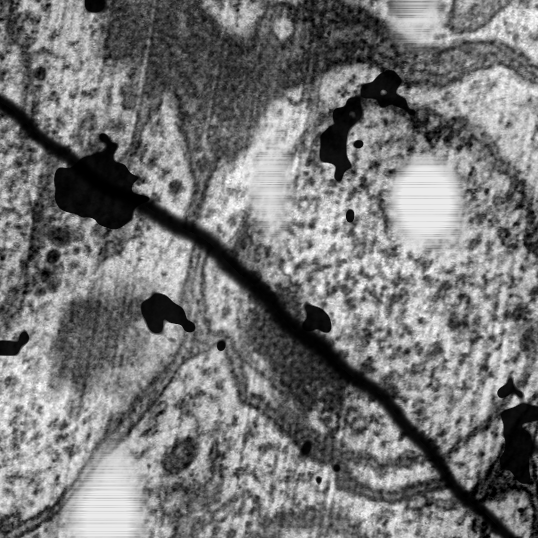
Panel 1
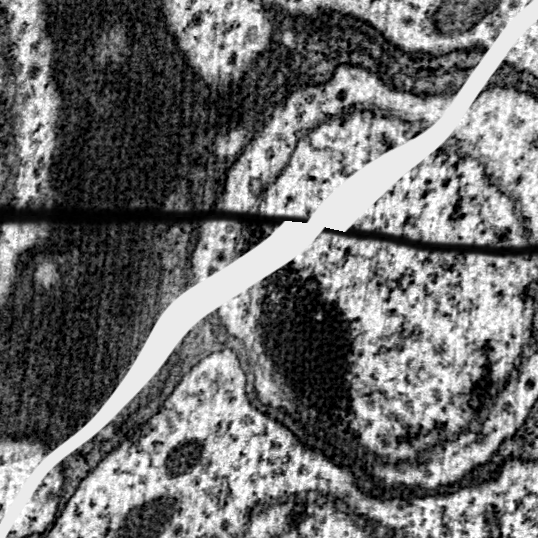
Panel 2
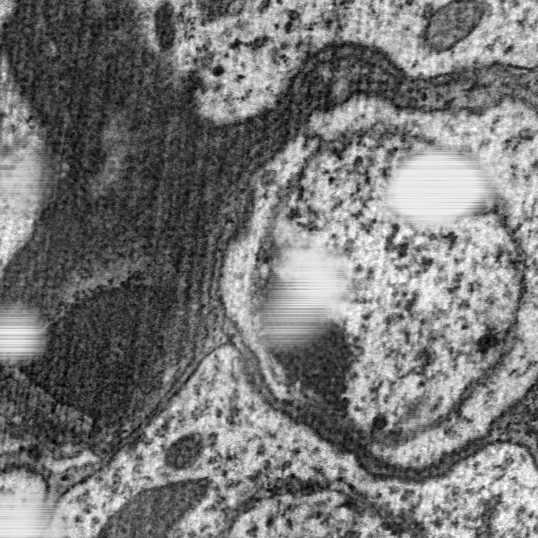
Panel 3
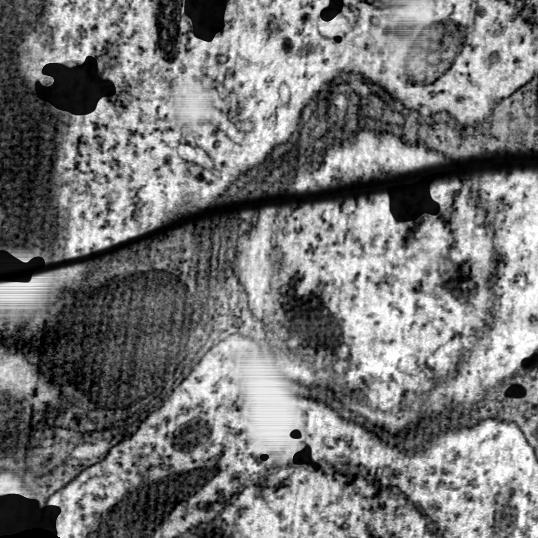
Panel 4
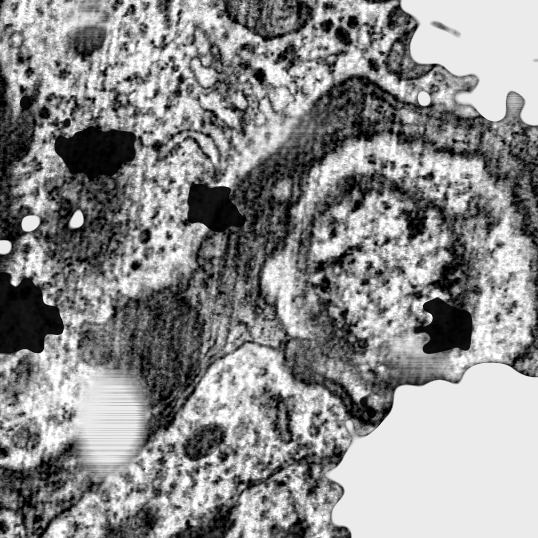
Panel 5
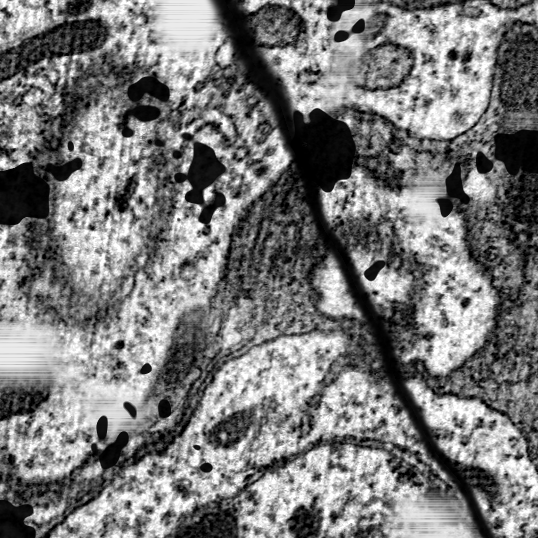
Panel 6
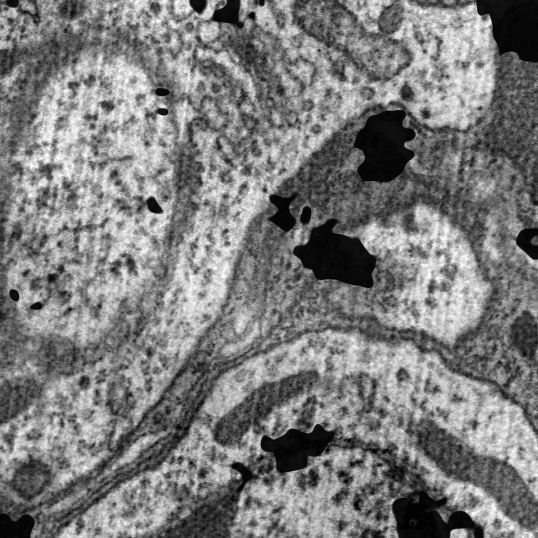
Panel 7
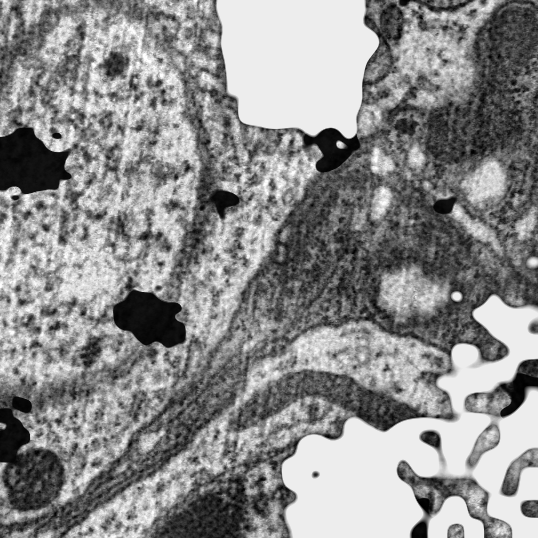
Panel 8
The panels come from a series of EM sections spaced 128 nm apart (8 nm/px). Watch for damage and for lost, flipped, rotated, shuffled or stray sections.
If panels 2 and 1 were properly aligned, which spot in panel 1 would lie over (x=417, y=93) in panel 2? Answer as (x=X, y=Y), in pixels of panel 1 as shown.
(x=419, y=101)

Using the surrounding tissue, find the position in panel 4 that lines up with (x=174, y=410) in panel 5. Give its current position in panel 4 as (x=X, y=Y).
(x=172, y=400)

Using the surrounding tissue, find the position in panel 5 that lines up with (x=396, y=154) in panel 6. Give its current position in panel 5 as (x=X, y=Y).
(x=415, y=144)

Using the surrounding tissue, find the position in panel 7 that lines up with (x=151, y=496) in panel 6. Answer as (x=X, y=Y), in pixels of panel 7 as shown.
(x=143, y=500)

